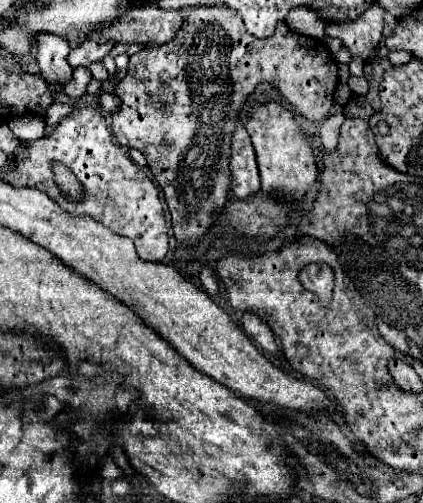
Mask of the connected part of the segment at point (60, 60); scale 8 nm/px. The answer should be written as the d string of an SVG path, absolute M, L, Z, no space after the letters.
M40 34L40 38L36 38L36 46L36 60L44 78L54 86L64 86L64 82L72 78L72 66L66 62L70 44L64 44L64 40L54 34Z

